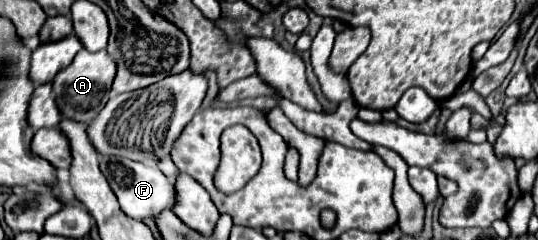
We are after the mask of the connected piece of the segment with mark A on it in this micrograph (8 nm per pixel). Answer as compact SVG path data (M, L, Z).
M81 49L75 55L75 61L71 63L71 67L59 71L59 75L53 79L53 93L61 115L65 119L79 121L79 123L93 121L109 101L113 79L115 79L115 61L107 55L105 49L99 53L89 53Z

